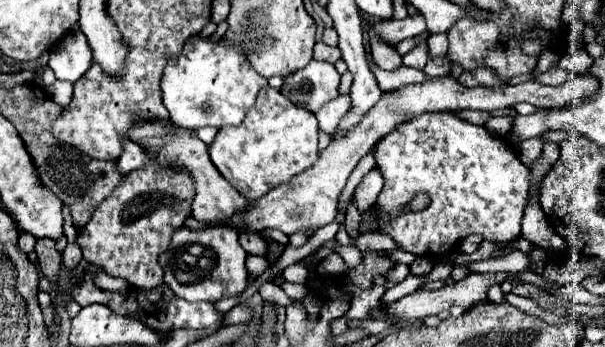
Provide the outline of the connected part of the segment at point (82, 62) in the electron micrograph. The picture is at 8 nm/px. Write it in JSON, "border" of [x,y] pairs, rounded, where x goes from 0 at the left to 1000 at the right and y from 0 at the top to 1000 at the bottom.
{"border":[[[119,84],[83,141],[79,193],[93,210],[93,228],[126,239],[152,187],[152,141],[142,101],[132,84]]]}

